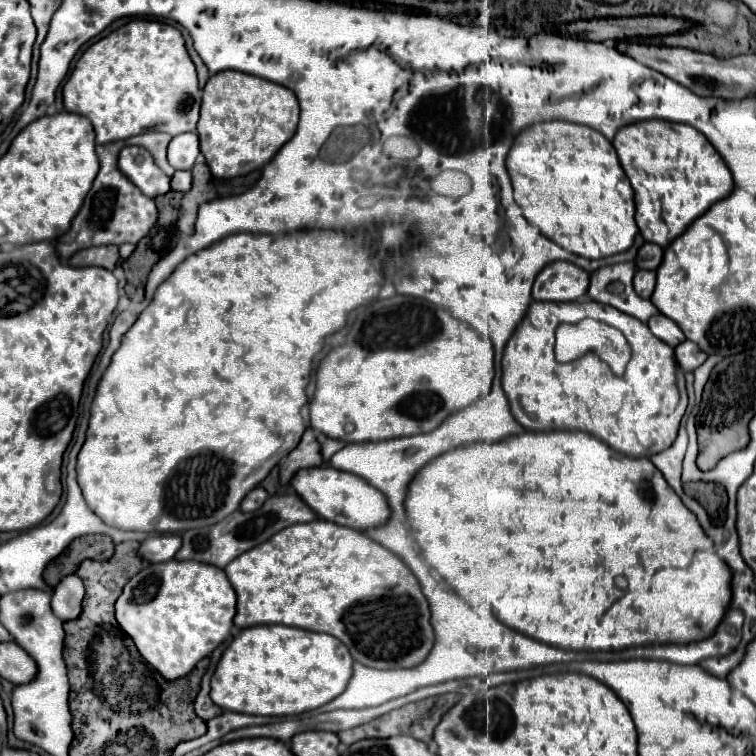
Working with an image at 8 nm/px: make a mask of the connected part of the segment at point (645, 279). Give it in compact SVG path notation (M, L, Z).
M637 270L633 284L635 284L635 292L641 298L651 298L653 288L655 288L655 272L653 270Z

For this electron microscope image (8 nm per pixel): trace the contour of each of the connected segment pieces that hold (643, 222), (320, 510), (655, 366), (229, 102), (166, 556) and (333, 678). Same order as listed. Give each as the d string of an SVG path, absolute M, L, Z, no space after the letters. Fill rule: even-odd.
M669 120L633 122L615 134L613 146L635 190L635 220L639 232L647 242L663 248L715 202L727 198L735 186L719 152L689 124Z
M331 466L301 468L291 478L291 486L313 512L341 526L349 526L355 530L367 530L367 528L381 526L389 518L387 500L379 490L369 486L363 478L331 468Z
M593 300L583 302L531 302L523 320L511 334L505 352L503 352L503 392L509 400L511 414L525 430L583 430L591 436L607 442L613 450L621 454L629 454L635 458L653 456L675 440L679 430L679 422L687 408L687 392L685 392L685 378L677 376L677 362L673 356L673 348L665 342L659 342L647 330L643 322L623 314L611 306L603 306ZM583 318L595 318L599 322L607 322L609 326L623 332L631 346L631 360L621 376L615 376L611 368L597 358L594 352L586 353L583 358L573 362L557 362L555 358L555 330L563 322L581 322Z
M219 72L203 88L197 136L213 176L235 178L263 168L295 134L299 104L291 90L243 72Z
M149 536L139 544L139 558L149 560L149 562L167 562L175 556L175 552L181 546L181 538L179 536Z
M267 624L245 628L223 652L211 678L211 700L231 712L291 716L315 710L337 698L353 674L353 658L335 636Z

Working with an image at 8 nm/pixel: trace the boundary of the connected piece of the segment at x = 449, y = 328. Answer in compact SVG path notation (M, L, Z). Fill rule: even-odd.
M395 294L391 298L379 298L379 300L371 302L369 306L359 308L357 310L357 322L351 322L347 328L349 330L347 330L347 336L345 336L345 344L335 346L321 360L321 364L319 364L317 372L315 372L317 388L315 388L315 394L313 394L311 402L309 402L311 428L321 432L321 434L325 434L325 436L329 436L329 438L343 440L343 442L371 442L371 440L383 440L383 438L401 438L403 434L413 436L413 434L431 432L449 414L453 414L455 410L461 410L463 406L469 406L479 396L489 392L489 386L491 386L491 380L493 380L493 344L491 344L491 340L479 336L465 322L459 322L457 318L447 314L443 308L439 308L435 304L429 304L427 300L419 300L419 298L411 298L411 296L401 296L401 294Z

